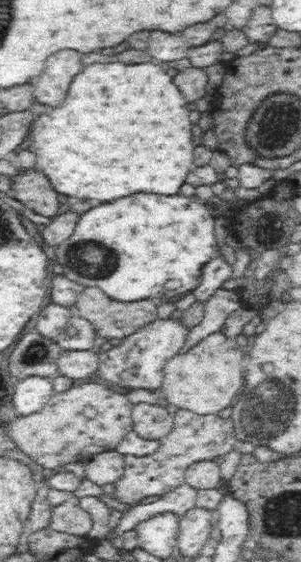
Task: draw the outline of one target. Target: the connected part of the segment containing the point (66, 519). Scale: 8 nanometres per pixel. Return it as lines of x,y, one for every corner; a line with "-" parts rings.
72,494
64,504
52,508
50,527
53,531
75,537
88,537
93,528
93,518
80,508
80,500

